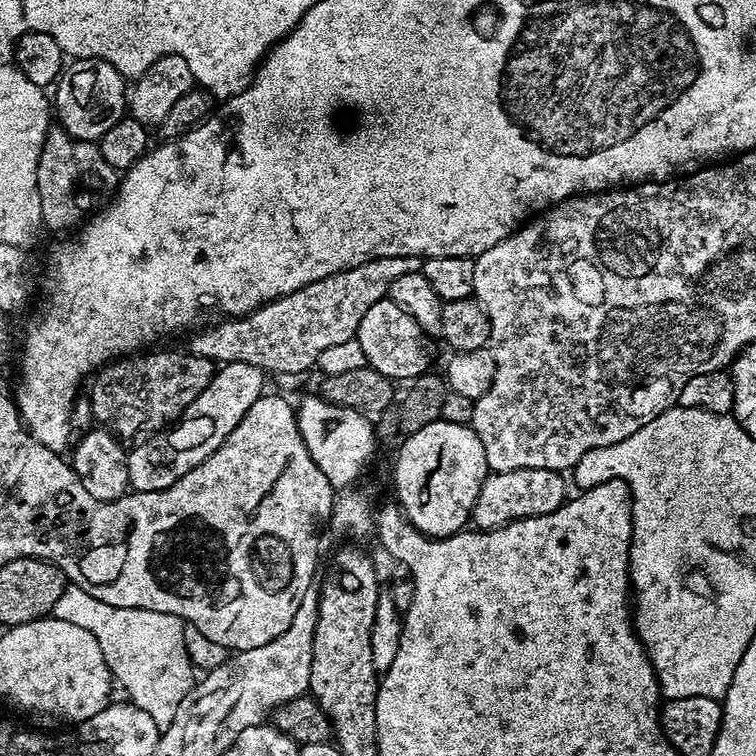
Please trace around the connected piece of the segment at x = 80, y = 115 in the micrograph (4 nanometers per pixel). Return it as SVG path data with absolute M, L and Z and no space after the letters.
M98 56L77 59L68 68L68 73L60 80L54 96L54 112L60 115L59 120L73 136L80 140L98 142L110 126L125 119L126 109L130 104L130 88L126 77L115 65Z

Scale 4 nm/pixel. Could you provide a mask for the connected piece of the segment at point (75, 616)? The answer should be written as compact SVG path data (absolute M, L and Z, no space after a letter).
M65 587L62 598L54 602L51 615L90 630L90 634L94 634L102 646L115 683L128 691L127 699L146 710L146 714L150 714L158 725L166 726L174 722L178 706L194 687L194 665L188 657L184 637L185 621L165 612L110 606L87 587L79 587Z

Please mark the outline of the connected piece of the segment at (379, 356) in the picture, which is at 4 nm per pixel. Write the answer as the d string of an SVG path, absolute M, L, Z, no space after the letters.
M379 300L374 302L374 306L370 306L370 310L366 310L356 331L355 340L366 353L367 367L378 370L378 374L386 374L394 382L411 382L433 367L433 337L424 332L420 323L393 300Z

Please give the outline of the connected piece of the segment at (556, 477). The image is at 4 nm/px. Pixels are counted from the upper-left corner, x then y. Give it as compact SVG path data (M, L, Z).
M549 468L489 471L488 476L482 482L482 490L478 490L478 498L472 507L471 523L477 529L487 530L500 528L503 524L513 524L515 520L550 514L563 506L566 499L564 478L561 473Z

